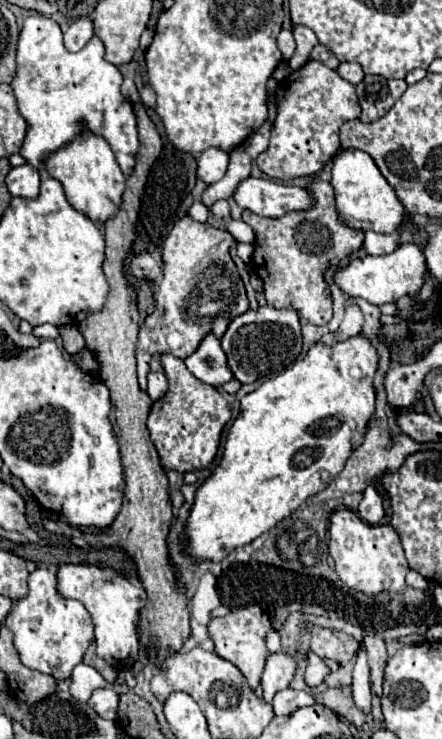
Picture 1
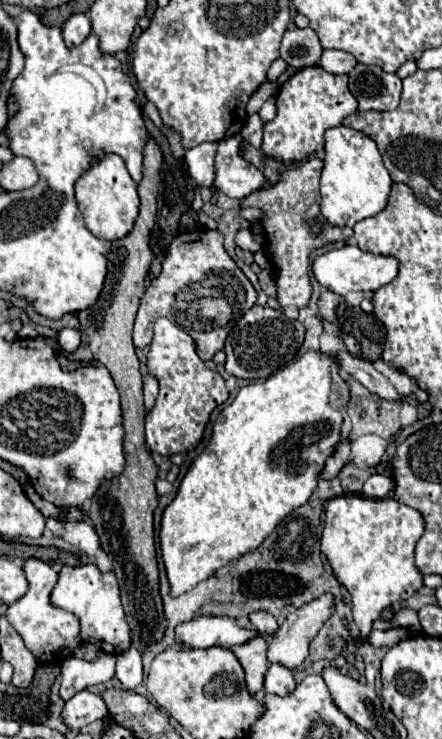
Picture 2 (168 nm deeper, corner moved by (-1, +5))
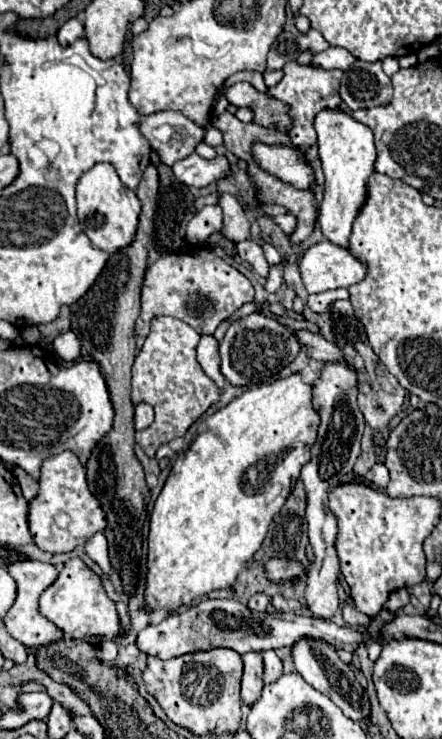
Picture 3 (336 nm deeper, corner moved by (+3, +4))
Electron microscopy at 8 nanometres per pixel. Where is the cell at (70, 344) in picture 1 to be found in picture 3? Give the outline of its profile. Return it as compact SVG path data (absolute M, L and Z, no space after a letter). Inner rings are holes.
M66 331L52 341L52 349L64 361L74 361L80 355L80 341L76 335L72 335L72 331Z

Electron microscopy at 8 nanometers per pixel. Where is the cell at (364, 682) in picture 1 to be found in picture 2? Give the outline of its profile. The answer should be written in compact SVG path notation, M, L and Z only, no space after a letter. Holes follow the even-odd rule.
M338 496L328 502L322 532L322 552L326 554L336 580L352 596L352 614L362 640L370 636L372 622L378 620L380 612L386 606L392 606L400 600L408 600L422 586L422 574L414 566L414 546L422 536L422 532L424 532L424 520L420 518L420 514L394 498L370 500L362 496Z

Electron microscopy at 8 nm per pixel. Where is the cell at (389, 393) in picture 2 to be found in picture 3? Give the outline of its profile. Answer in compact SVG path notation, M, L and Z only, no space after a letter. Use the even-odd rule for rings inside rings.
M294 331L294 337L302 347L306 347L308 357L316 361L340 361L340 351L336 343L326 341L320 333L310 333L310 331Z

